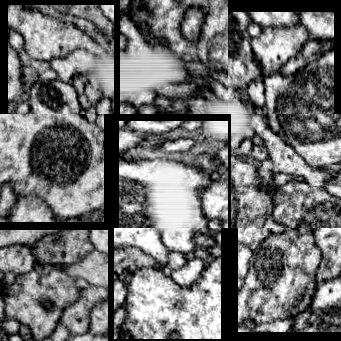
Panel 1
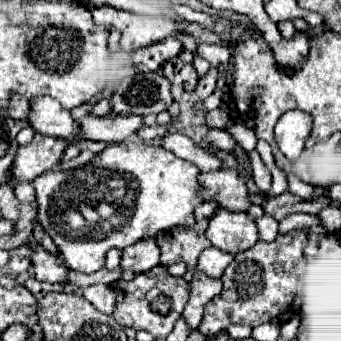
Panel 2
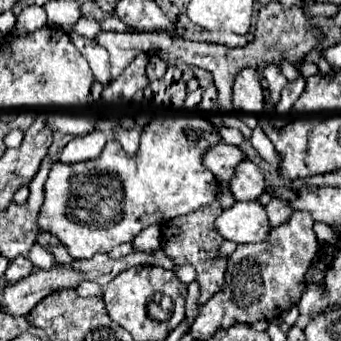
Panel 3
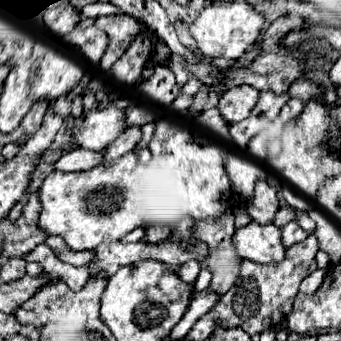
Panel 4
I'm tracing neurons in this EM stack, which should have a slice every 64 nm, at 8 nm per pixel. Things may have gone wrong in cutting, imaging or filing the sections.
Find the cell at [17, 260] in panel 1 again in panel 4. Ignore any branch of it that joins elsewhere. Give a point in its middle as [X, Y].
[159, 232]

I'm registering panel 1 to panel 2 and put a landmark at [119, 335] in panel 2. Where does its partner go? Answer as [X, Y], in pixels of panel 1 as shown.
[2, 332]

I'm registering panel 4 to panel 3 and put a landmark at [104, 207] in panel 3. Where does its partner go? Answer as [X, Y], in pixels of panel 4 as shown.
[109, 203]

